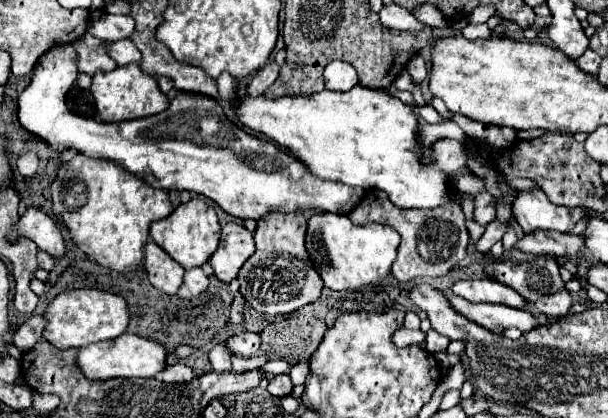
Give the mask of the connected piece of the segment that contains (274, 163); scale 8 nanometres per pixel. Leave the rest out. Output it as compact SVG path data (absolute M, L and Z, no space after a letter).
M59 45L47 51L35 65L29 87L19 95L19 123L23 129L47 141L53 149L63 151L67 147L75 147L77 151L89 157L103 157L123 165L127 171L143 177L147 183L159 189L177 189L177 191L195 191L203 193L211 201L215 201L223 211L241 219L261 219L271 211L327 211L327 213L351 213L353 207L365 195L365 189L349 187L339 181L325 181L317 175L311 175L303 163L299 163L291 153L281 149L277 143L269 139L261 139L245 133L239 125L231 123L223 107L217 99L199 93L179 91L169 107L157 115L141 117L135 121L121 123L105 123L99 119L85 119L69 111L66 105L66 95L77 79L77 61L73 45Z

